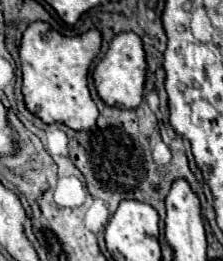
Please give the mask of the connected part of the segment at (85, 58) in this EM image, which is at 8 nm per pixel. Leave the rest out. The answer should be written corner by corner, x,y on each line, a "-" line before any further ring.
33,22
25,30
19,46
19,60
23,70
23,96
25,106
31,114
41,118
45,124
65,124
71,130
89,130
95,126
99,116
95,102
87,88
87,72
93,58
99,54
101,34
89,30
81,36
61,36
45,22

